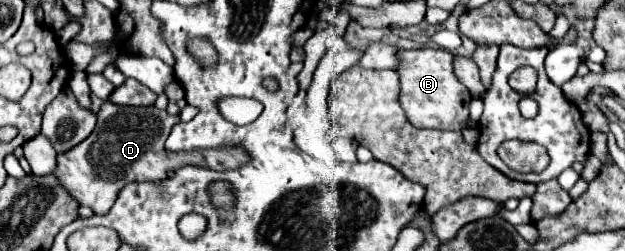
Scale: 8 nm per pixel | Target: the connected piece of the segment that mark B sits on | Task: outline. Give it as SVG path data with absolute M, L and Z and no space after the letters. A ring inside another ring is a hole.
M416 49L400 51L398 67L394 69L400 77L400 107L408 121L418 129L446 129L460 131L468 119L470 91L452 73L452 53L444 49Z

